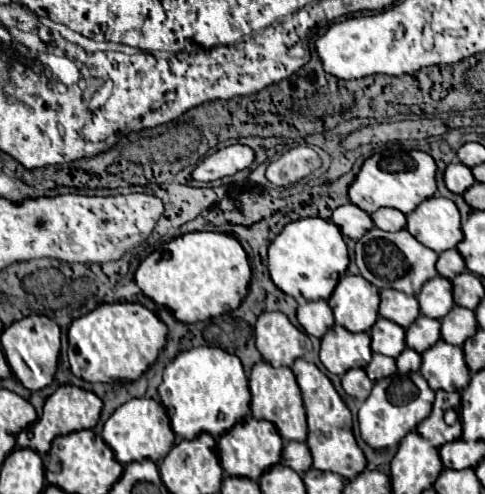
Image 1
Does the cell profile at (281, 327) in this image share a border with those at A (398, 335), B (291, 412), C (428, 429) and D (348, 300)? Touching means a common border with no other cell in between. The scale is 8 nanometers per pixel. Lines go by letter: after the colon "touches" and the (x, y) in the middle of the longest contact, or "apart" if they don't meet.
A: apart
B: touches (274, 366)
C: apart
D: apart

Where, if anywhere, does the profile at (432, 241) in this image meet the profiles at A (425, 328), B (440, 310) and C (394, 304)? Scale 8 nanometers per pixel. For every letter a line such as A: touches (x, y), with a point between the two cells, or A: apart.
A: apart
B: apart
C: apart

